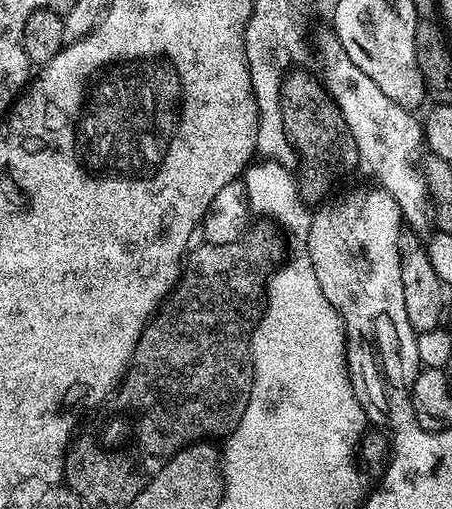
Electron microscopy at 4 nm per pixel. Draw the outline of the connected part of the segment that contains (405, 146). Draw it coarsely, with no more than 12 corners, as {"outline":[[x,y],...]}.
{"outline":[[318,41],[322,83],[352,135],[359,171],[433,227],[423,123]]}

